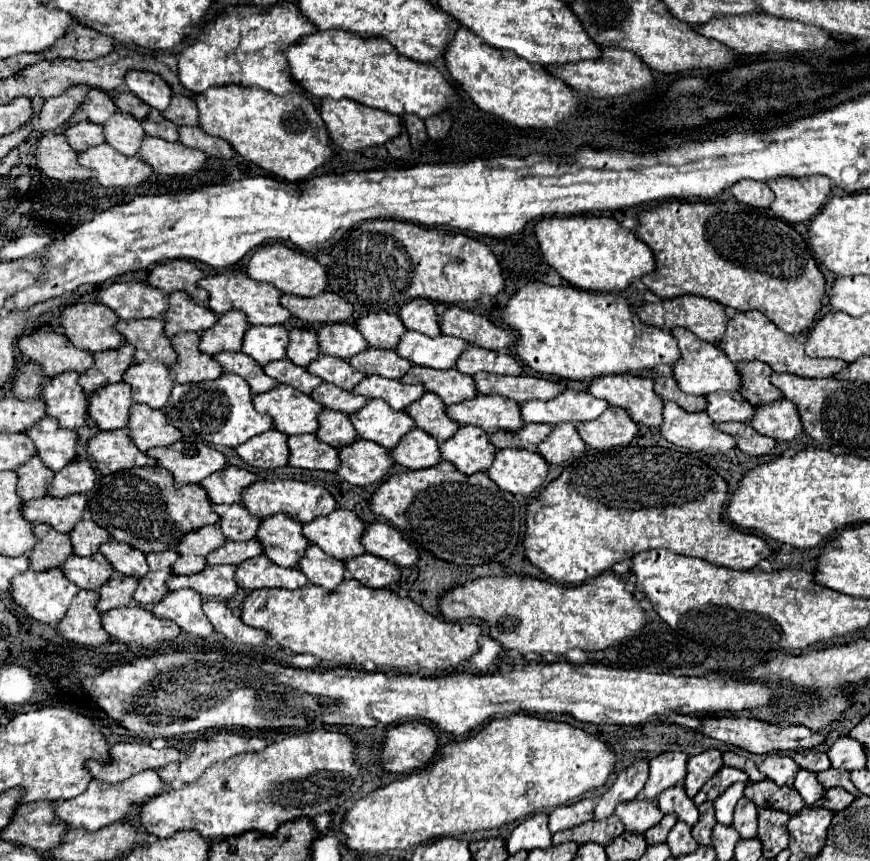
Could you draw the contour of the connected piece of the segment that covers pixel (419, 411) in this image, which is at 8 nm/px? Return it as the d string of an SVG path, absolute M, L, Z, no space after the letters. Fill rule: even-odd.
M431 392L423 394L417 404L409 404L405 412L413 418L417 428L431 434L437 442L445 442L459 428L445 416L445 404L441 404L441 400L437 400Z

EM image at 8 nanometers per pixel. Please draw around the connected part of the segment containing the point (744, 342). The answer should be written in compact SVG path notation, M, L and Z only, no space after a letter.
M747 310L747 312L737 312L737 314L733 314L733 316L729 318L729 322L727 322L727 332L725 332L725 336L723 336L715 346L721 348L731 362L761 360L761 362L769 364L775 372L789 372L789 374L807 376L807 378L813 378L815 372L833 374L833 376L835 376L841 368L847 366L843 360L837 360L837 358L809 358L809 356L805 356L803 344L801 344L795 336L777 330L777 326L773 326L773 324L771 324L761 312L757 312L757 310Z

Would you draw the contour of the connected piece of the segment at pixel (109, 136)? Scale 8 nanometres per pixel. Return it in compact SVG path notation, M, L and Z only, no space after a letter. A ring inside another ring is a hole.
M117 112L103 124L103 136L105 144L113 146L117 152L125 156L135 156L139 152L141 140L145 138L145 130L141 122L133 116Z

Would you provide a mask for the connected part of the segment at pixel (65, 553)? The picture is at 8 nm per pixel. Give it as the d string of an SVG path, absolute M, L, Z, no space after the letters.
M35 524L33 534L37 538L37 544L29 550L31 570L41 572L59 566L73 554L71 540L67 534L53 532L53 528L49 528L47 524Z

